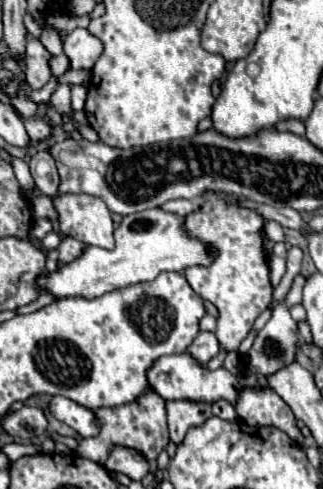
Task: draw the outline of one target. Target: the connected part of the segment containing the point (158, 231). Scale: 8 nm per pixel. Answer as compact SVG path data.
M151 208L151 210L127 214L121 220L121 226L115 230L115 248L113 250L89 246L79 258L75 258L67 266L59 268L55 274L45 274L39 280L39 284L45 290L53 292L57 298L65 298L65 296L97 298L97 296L103 296L105 292L127 288L127 286L133 286L133 284L139 284L139 282L151 282L165 270L185 272L191 266L211 266L215 256L217 256L217 248L215 246L205 244L203 240L195 240L195 236L191 236L187 232L185 216L179 216L179 214L173 214L173 212L165 212L163 208Z

